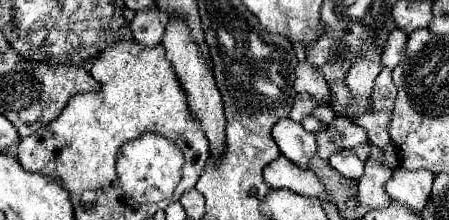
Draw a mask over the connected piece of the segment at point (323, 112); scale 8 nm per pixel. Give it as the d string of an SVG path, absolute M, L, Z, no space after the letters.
M319 106L319 108L315 108L311 116L317 118L319 122L323 122L323 124L331 124L331 122L335 120L335 112L333 112L329 106Z

